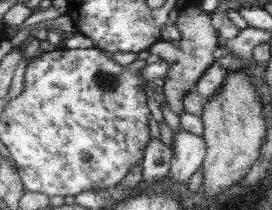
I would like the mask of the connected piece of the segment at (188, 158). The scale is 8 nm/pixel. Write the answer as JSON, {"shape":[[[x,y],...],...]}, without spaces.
{"shape":[[[180,127],[173,134],[170,148],[172,160],[167,179],[185,183],[202,165],[206,156],[206,141]]]}

